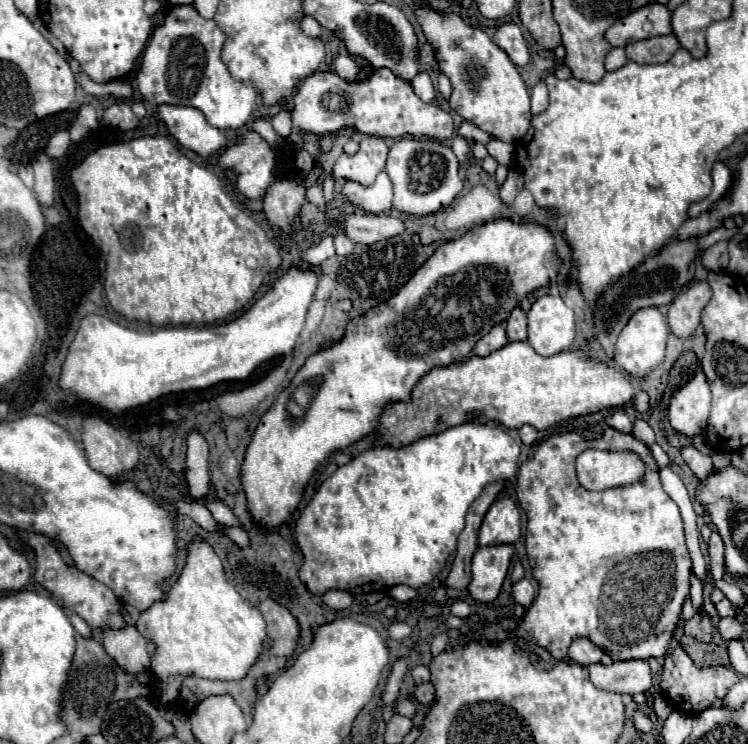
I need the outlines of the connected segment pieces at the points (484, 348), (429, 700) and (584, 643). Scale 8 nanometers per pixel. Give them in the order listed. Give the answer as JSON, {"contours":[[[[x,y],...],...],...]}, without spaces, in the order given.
{"contours":[[[[496,324],[486,336],[482,336],[476,346],[474,346],[474,354],[476,356],[488,356],[488,352],[494,352],[498,348],[502,348],[504,344],[508,344],[508,336],[506,336],[506,330]]],[[[426,682],[426,684],[418,684],[416,686],[416,692],[414,692],[414,698],[418,704],[424,704],[424,706],[432,706],[434,704],[434,684],[432,682]]],[[[576,638],[568,650],[568,658],[580,666],[590,666],[594,662],[600,662],[602,654],[604,650],[592,644],[588,638]]]]}

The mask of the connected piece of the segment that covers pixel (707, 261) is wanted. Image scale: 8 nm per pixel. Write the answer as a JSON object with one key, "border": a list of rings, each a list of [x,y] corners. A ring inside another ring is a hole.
{"border":[[[716,242],[714,246],[710,246],[704,256],[702,256],[702,264],[708,270],[714,272],[724,272],[728,266],[728,242]]]}

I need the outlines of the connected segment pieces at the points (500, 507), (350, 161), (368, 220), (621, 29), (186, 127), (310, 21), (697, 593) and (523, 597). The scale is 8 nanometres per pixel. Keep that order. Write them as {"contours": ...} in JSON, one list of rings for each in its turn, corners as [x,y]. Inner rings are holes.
{"contours":[[[[498,498],[484,516],[478,532],[480,546],[514,544],[520,538],[520,512],[510,498]]],[[[364,136],[360,150],[354,155],[343,153],[335,163],[332,176],[336,180],[354,180],[362,186],[370,186],[374,178],[384,170],[388,146],[378,136]]],[[[350,214],[342,228],[352,242],[358,244],[374,244],[378,240],[386,240],[404,232],[402,218],[388,214]]],[[[646,4],[644,8],[638,8],[636,12],[614,22],[604,32],[604,38],[610,42],[610,46],[626,48],[634,40],[664,36],[668,32],[672,32],[668,8],[664,4]]],[[[160,104],[156,106],[158,116],[166,124],[168,132],[188,150],[194,150],[200,156],[218,154],[222,148],[230,144],[230,140],[218,130],[212,128],[202,112],[188,106],[174,106],[174,104]]],[[[302,16],[298,22],[300,22],[300,28],[302,28],[302,32],[304,32],[306,36],[310,36],[310,38],[318,38],[318,36],[322,34],[322,28],[320,28],[320,24],[318,24],[314,18],[310,18],[310,16]]],[[[692,574],[692,580],[690,580],[690,584],[692,584],[692,590],[690,590],[690,600],[692,600],[692,606],[694,606],[694,610],[702,610],[702,602],[704,602],[704,592],[702,592],[702,584],[700,584],[700,580]]],[[[526,578],[520,580],[520,582],[516,582],[516,584],[512,586],[512,598],[514,598],[518,604],[522,604],[524,608],[528,608],[528,606],[532,604],[534,596],[536,596],[536,590],[534,590],[532,582],[526,580]]]]}

